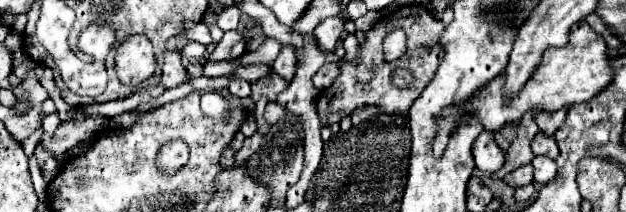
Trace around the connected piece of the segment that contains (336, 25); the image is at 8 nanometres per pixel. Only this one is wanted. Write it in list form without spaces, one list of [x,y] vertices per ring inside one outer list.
[[[332,16],[332,18],[324,20],[322,24],[318,24],[318,28],[312,32],[312,36],[314,36],[320,50],[334,52],[342,32],[344,32],[344,22],[338,16]]]

